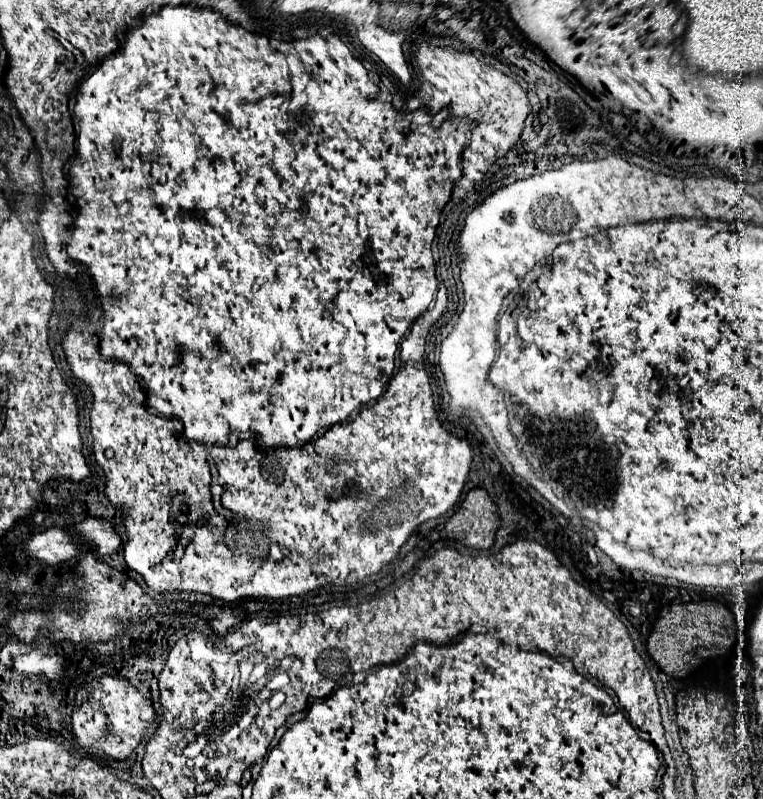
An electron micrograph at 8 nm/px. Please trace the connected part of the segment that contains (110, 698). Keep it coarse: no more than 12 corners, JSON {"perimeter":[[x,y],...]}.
{"perimeter":[[127,679],[75,695],[73,737],[123,761],[155,709]]}

